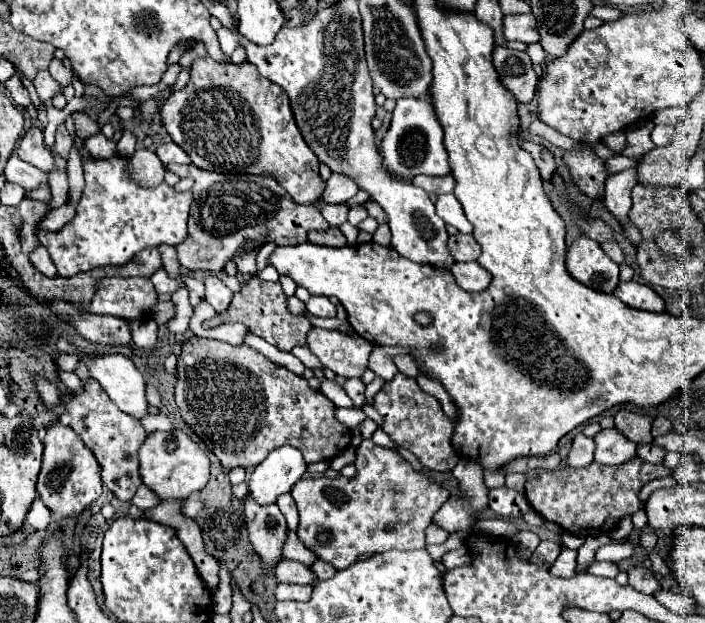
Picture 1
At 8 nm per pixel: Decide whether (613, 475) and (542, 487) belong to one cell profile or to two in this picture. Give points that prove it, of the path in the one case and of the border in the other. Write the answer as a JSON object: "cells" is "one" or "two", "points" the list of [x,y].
{"cells":"one","points":[[578,473]]}

